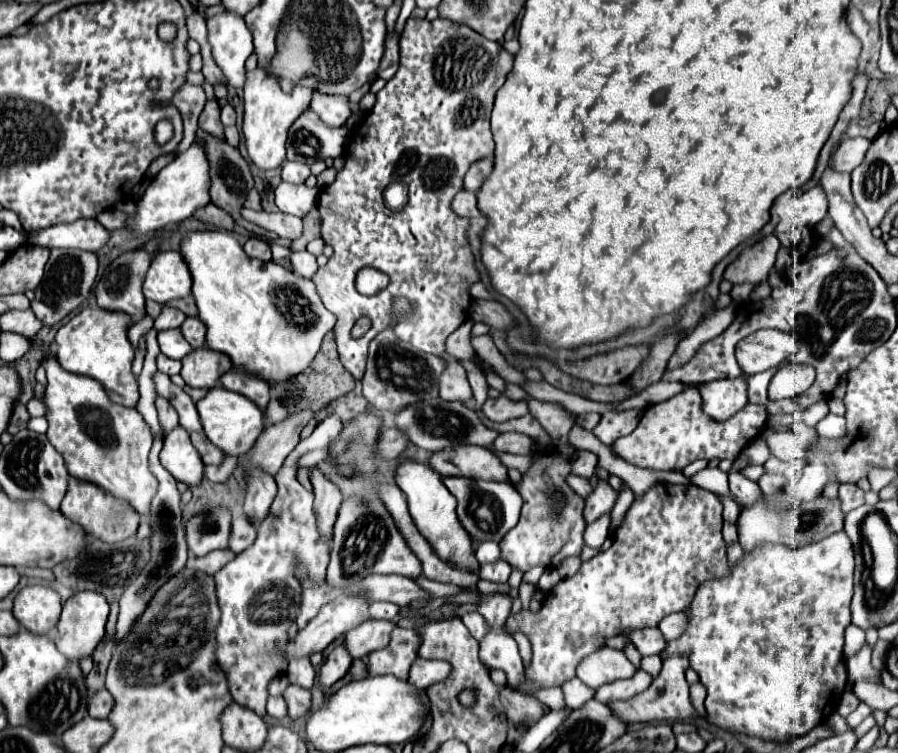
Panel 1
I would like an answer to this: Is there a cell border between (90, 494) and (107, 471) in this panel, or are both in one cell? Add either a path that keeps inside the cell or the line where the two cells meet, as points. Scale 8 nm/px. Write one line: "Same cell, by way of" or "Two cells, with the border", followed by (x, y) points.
Two cells, with the border (71, 476), (94, 485), (99, 485), (102, 489), (105, 489), (105, 492), (112, 493), (119, 500), (129, 501), (129, 504), (132, 505)

